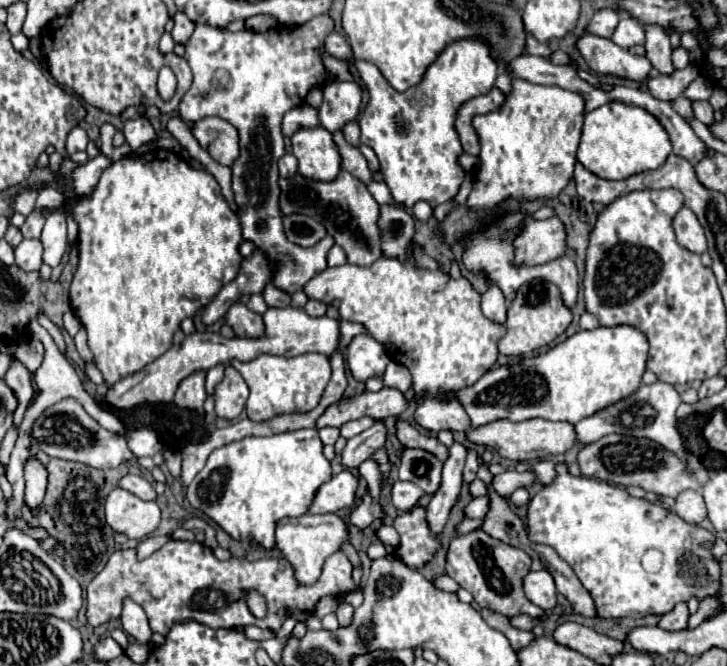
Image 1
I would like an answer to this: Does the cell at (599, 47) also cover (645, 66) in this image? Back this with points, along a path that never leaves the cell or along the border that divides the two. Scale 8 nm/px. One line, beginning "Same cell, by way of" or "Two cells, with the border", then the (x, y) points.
Same cell, by way of (622, 54)

